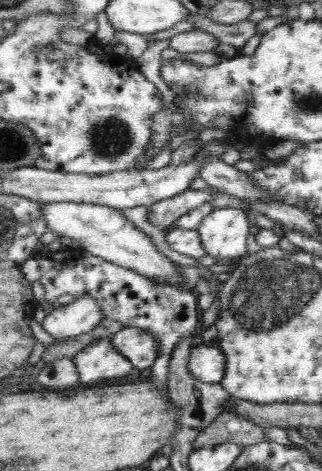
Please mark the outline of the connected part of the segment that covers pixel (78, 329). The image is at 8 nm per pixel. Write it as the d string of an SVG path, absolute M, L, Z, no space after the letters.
M82 297L67 306L54 309L40 324L54 340L63 340L91 332L103 319L105 317L97 301Z

